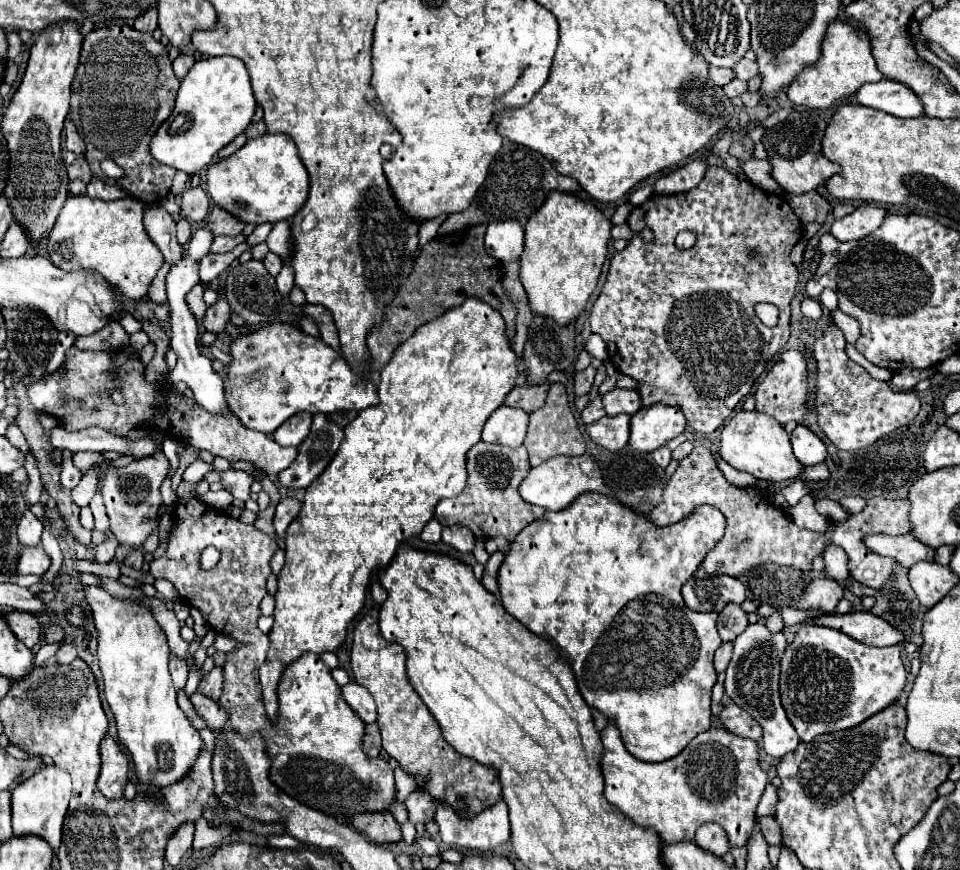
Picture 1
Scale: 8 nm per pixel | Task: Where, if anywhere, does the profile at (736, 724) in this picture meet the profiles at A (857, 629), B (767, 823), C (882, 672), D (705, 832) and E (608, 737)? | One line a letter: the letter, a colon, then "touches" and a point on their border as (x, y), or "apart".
A: apart
B: apart
C: apart
D: apart
E: touches (735, 734)

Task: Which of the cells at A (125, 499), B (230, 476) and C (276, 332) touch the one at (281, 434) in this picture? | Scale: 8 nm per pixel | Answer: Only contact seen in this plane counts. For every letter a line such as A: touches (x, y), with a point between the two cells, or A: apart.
A: apart
B: apart
C: touches (291, 417)

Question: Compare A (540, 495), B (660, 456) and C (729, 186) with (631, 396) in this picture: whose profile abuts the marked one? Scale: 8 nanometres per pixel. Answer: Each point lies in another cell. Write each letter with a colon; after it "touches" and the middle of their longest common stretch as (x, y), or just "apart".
A: apart
B: apart
C: touches (639, 396)

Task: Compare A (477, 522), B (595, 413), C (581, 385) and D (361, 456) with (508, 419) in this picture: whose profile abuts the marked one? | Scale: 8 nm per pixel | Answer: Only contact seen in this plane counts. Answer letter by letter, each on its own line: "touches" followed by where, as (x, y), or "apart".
A: touches (500, 444)
B: apart
C: apart
D: touches (487, 419)

